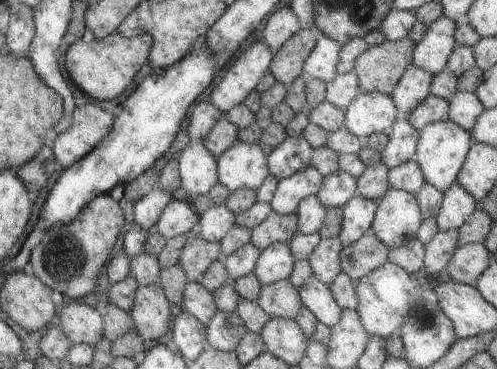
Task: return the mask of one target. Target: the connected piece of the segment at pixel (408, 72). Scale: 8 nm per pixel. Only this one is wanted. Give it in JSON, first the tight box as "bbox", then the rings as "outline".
{"bbox":[390,64,432,112],"outline":[[[412,64],[408,65],[394,86],[394,90],[390,92],[390,100],[402,112],[414,110],[429,93],[432,77],[432,73],[416,68]]]}

